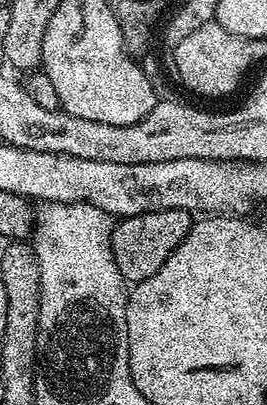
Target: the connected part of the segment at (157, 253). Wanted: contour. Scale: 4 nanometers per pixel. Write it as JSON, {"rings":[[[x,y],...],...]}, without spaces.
{"rings":[[[185,208],[175,210],[155,210],[134,216],[124,217],[114,227],[111,238],[111,250],[115,254],[115,266],[119,266],[119,274],[130,285],[143,282],[171,258],[171,254],[187,238],[195,223],[194,213]]]}

